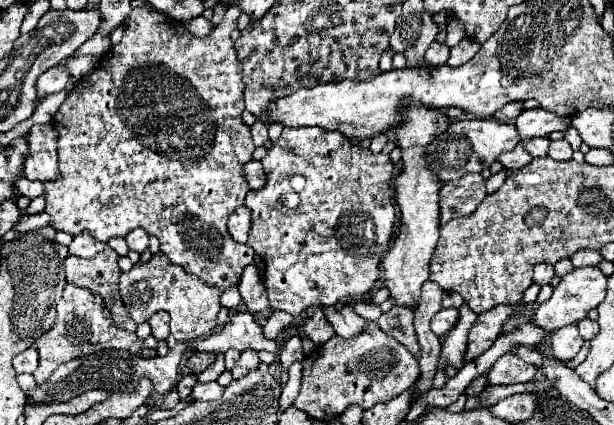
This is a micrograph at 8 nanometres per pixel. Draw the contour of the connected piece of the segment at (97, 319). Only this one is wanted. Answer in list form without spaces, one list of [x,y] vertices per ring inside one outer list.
[[[66,285],[62,299],[56,303],[56,313],[58,317],[56,317],[54,329],[46,331],[36,343],[36,349],[40,353],[40,367],[34,371],[34,379],[38,385],[44,385],[46,379],[52,375],[52,371],[58,369],[58,365],[74,357],[94,353],[98,349],[128,349],[130,353],[144,357],[144,359],[156,357],[156,349],[146,349],[144,341],[134,331],[122,331],[114,327],[106,305],[102,305],[102,297],[90,293],[88,289]]]

